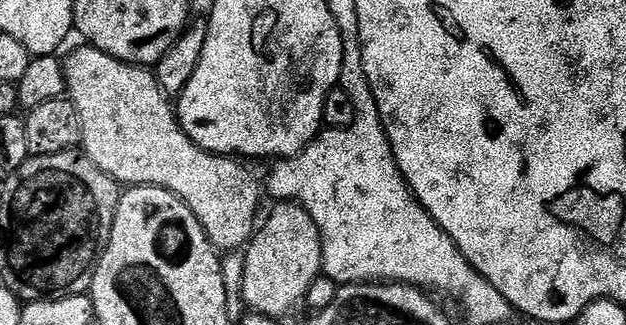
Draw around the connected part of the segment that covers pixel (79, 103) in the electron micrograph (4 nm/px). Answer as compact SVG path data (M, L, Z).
M80 45L69 56L64 56L63 66L65 68L65 89L68 98L73 100L75 109L79 109L79 121L83 121L83 137L81 138L81 147L84 154L95 165L99 165L99 169L103 169L103 173L107 173L113 179L116 179L121 185L140 185L142 187L162 187L171 192L172 195L178 195L182 201L191 209L191 213L195 213L195 217L199 221L199 225L203 225L203 229L207 233L207 237L218 252L228 253L236 252L238 249L244 248L243 245L253 235L253 218L257 215L257 206L263 198L263 187L260 182L253 180L253 175L244 167L244 162L238 161L233 157L224 155L214 155L211 151L204 151L187 137L187 133L181 128L181 124L177 122L177 116L174 108L171 106L170 100L167 98L160 85L157 83L156 74L152 70L138 67L131 63L124 63L115 57L111 57L107 53L103 53L98 47L90 47L88 45Z

